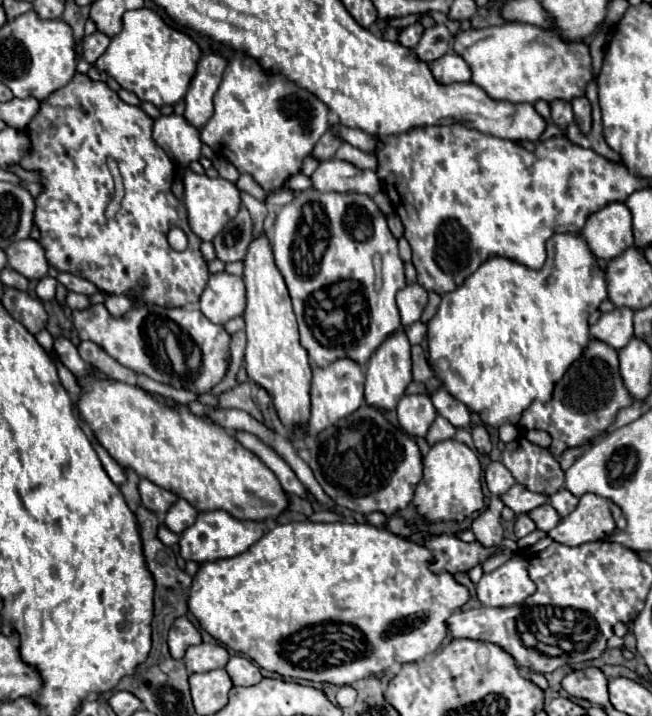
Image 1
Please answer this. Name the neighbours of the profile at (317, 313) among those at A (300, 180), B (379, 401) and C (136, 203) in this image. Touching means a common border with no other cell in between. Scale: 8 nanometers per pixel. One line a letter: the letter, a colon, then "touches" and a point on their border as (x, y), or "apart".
A: touches (304, 189)
B: touches (380, 344)
C: apart

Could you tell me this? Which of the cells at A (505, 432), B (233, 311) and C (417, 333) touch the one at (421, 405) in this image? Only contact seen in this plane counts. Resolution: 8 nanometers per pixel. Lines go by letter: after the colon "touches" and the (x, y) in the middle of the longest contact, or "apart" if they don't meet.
A: apart
B: apart
C: apart

